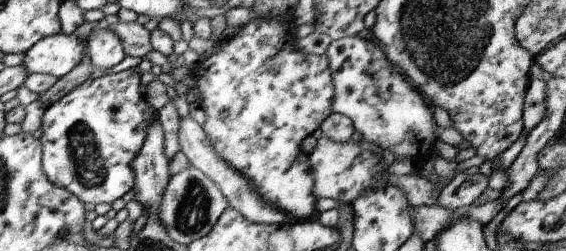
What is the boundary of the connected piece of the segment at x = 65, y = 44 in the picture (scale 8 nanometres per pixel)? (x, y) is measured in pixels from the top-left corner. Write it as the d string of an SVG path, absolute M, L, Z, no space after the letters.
M59 33L44 37L31 49L24 53L23 65L26 72L49 73L55 77L67 76L83 57L83 43L75 36Z

